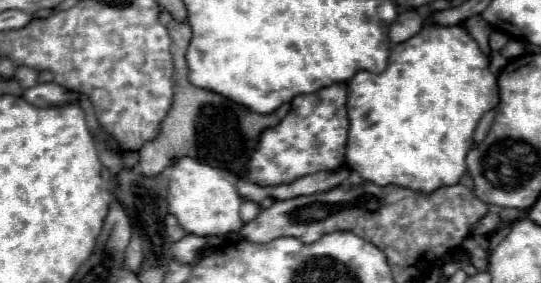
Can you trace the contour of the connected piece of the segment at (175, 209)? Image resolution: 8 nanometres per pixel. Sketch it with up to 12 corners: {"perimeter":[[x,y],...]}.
{"perimeter":[[171,166],[167,208],[193,236],[237,232],[241,196],[219,168]]}

